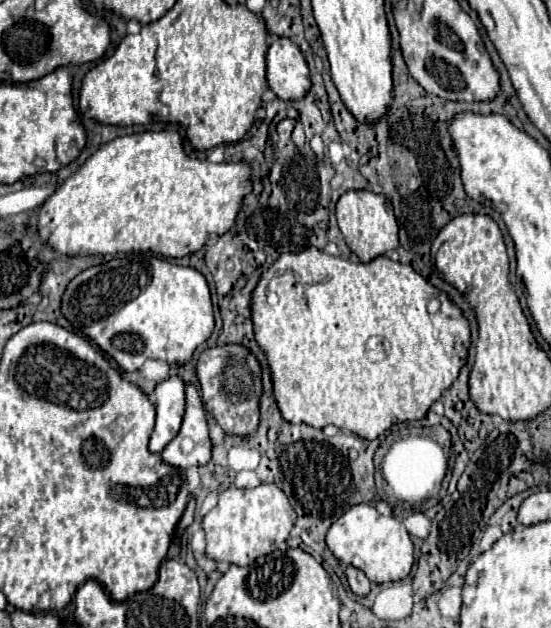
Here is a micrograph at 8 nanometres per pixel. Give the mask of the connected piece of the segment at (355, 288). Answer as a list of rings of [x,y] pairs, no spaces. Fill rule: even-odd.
[[[347,190],[339,198],[335,214],[347,246],[361,262],[333,256],[333,312],[329,312],[329,304],[321,304],[321,300],[325,300],[325,292],[321,292],[321,250],[309,246],[301,252],[281,254],[269,270],[261,274],[251,292],[253,332],[259,348],[267,356],[273,396],[287,422],[303,422],[313,428],[333,424],[361,438],[375,440],[393,424],[419,420],[427,414],[429,406],[439,400],[459,376],[467,360],[471,332],[467,318],[445,292],[433,288],[409,264],[381,256],[387,250],[395,250],[399,244],[399,226],[387,196],[371,190]],[[431,300],[439,300],[437,312],[429,312]],[[325,316],[333,316],[333,360],[329,360],[329,352],[325,352]]]

